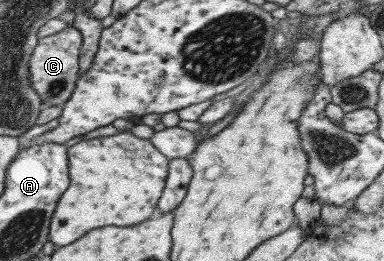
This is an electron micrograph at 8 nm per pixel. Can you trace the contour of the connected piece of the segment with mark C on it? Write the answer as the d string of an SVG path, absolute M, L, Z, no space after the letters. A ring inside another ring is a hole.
M71 25L53 35L39 38L37 43L27 61L30 88L39 96L42 107L62 105L74 90L78 78L81 34Z

